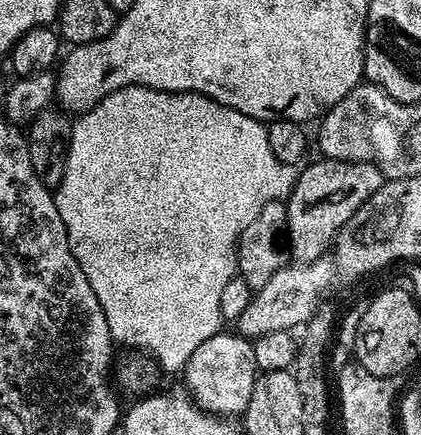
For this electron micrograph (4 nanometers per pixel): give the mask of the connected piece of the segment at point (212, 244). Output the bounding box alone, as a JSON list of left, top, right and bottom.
[53,87,297,372]

